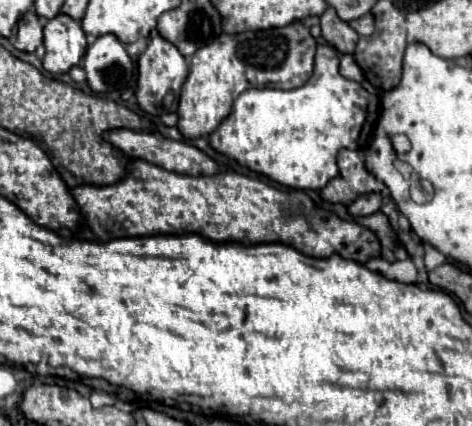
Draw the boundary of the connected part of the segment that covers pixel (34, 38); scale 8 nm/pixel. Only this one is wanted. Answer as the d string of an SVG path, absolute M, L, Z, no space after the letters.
M34 10L26 12L18 24L18 34L14 48L22 52L34 52L42 44L42 20L36 16Z

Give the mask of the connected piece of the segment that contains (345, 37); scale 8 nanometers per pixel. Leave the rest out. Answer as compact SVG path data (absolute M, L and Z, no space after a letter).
M328 8L320 16L320 28L322 28L322 38L334 46L342 54L352 54L358 42L358 34L350 28L348 22L340 20L334 8Z

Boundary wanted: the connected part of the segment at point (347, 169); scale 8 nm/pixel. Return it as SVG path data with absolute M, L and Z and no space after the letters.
M343 149L338 152L338 168L338 178L322 190L322 198L326 202L348 204L362 194L380 193L384 188L384 184L366 170L361 150Z

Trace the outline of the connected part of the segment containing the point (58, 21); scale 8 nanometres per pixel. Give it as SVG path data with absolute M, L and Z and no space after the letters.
M66 14L54 16L44 26L44 70L52 74L68 72L72 66L80 64L86 46L86 34L78 20L72 20Z

